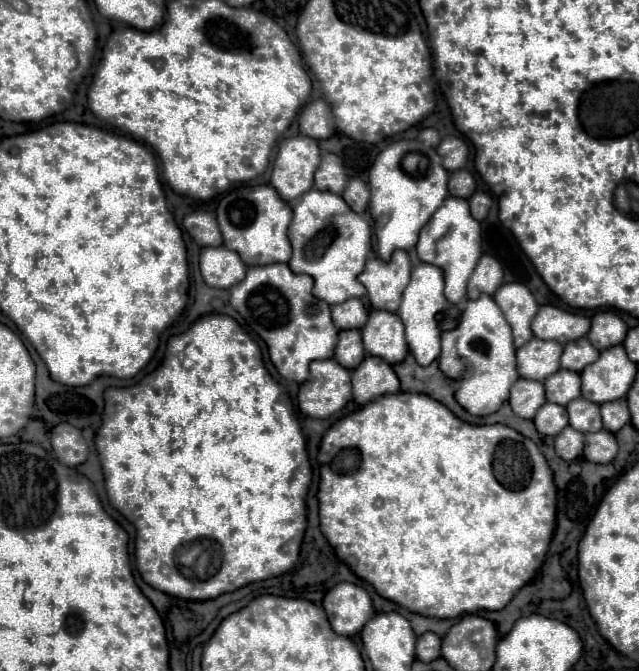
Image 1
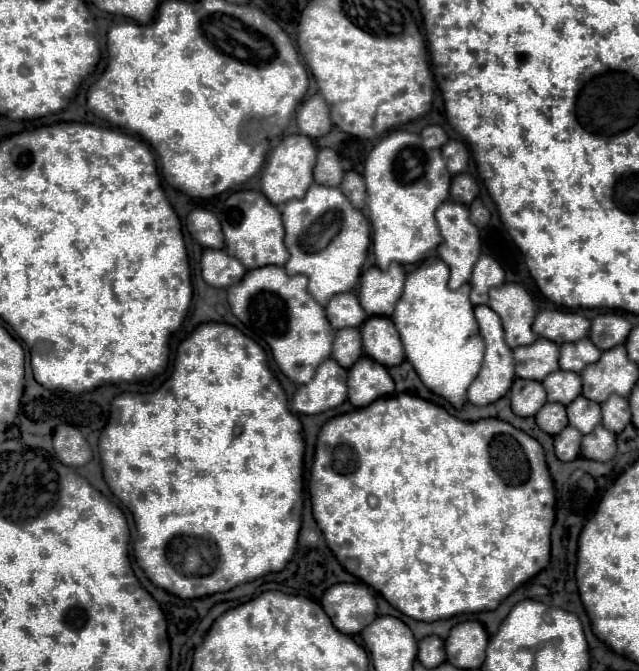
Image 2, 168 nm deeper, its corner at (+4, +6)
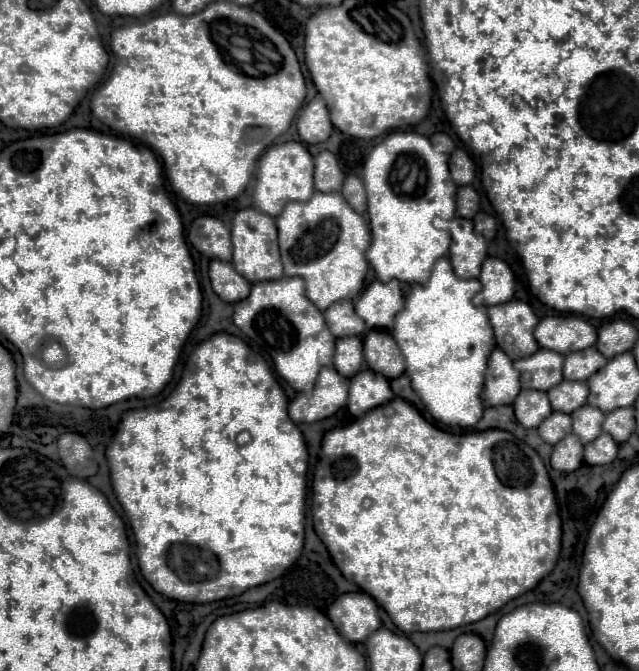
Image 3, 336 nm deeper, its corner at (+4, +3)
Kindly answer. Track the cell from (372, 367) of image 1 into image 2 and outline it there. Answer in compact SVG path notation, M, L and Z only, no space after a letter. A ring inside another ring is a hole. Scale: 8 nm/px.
M364 355L348 369L348 399L354 407L366 407L374 399L392 393L394 381L382 363Z

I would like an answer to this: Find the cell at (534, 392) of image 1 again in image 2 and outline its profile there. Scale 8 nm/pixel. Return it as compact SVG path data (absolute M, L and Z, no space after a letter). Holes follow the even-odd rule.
M514 379L512 389L508 393L512 411L520 417L532 417L546 403L546 391L542 383L530 379Z

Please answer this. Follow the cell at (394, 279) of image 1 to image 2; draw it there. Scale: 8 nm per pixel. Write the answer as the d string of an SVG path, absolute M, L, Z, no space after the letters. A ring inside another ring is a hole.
M392 263L386 271L370 267L362 273L358 297L368 317L394 313L394 303L398 301L398 295L402 295L404 277L406 273L400 263Z

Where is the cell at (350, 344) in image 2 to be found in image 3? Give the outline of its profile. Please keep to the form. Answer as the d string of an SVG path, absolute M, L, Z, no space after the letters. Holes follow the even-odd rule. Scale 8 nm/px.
M338 338L336 340L336 354L334 354L334 368L346 376L352 378L356 372L360 372L364 366L364 354L362 354L362 338Z

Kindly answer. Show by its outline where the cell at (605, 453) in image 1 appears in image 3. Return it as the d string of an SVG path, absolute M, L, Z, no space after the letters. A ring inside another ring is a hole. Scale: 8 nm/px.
M600 434L594 442L584 446L584 460L590 466L604 466L614 462L618 454L618 444L608 436L608 434Z

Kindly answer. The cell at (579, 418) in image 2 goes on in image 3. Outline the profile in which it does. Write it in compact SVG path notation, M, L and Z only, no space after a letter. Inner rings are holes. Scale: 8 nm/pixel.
M588 404L572 414L574 434L582 440L582 444L588 444L602 434L602 422L604 422L604 412L594 410L594 406Z

